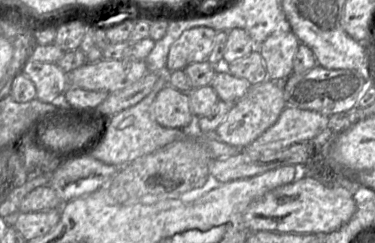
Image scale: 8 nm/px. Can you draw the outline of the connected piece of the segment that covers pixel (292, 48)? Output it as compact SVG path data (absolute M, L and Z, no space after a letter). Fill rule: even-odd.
M291 31L272 34L256 48L265 61L268 79L284 81L293 73L293 59L299 45L299 39Z

